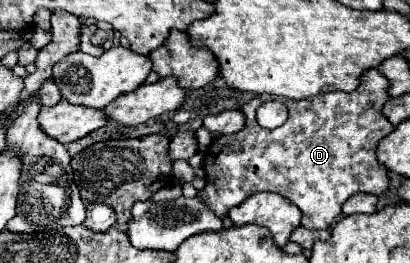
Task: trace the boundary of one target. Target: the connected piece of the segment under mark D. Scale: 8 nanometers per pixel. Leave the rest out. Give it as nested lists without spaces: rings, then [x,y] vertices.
[[[368,69],[360,75],[360,85],[352,93],[344,93],[344,91],[320,93],[304,101],[282,99],[290,115],[288,121],[276,129],[264,129],[256,123],[256,109],[268,101],[268,95],[254,97],[250,103],[240,107],[240,111],[246,115],[244,129],[234,135],[222,135],[214,139],[214,143],[210,145],[204,157],[206,185],[204,189],[198,191],[198,197],[214,215],[224,217],[232,207],[236,207],[250,195],[258,191],[272,191],[290,199],[296,207],[300,207],[304,215],[302,225],[306,229],[316,229],[316,231],[328,229],[330,223],[342,213],[342,205],[348,197],[356,193],[382,195],[390,187],[388,169],[376,157],[378,139],[382,139],[384,135],[388,135],[388,131],[392,131],[392,123],[388,123],[384,115],[380,115],[380,107],[388,97],[390,97],[388,81],[380,75],[378,69]]]

